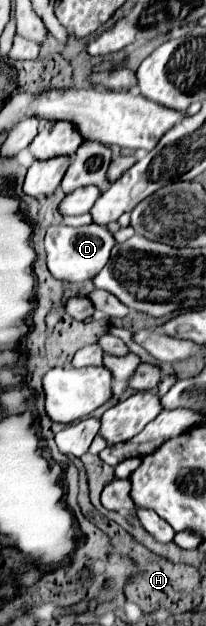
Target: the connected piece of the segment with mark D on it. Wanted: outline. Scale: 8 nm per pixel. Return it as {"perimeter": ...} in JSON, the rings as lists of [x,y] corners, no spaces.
{"perimeter":[[[88,224],[80,228],[70,226],[50,226],[46,232],[46,254],[48,254],[48,270],[54,278],[64,282],[84,282],[94,278],[110,260],[110,250],[114,248],[116,238],[114,234],[102,224]]]}

